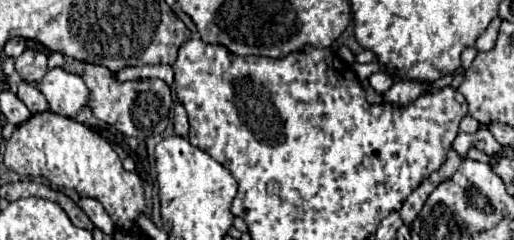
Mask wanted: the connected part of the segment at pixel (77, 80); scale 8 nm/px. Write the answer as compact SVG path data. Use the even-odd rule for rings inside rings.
M62 68L50 70L38 84L40 92L50 104L50 112L74 118L90 98L90 90L78 74L70 74Z

